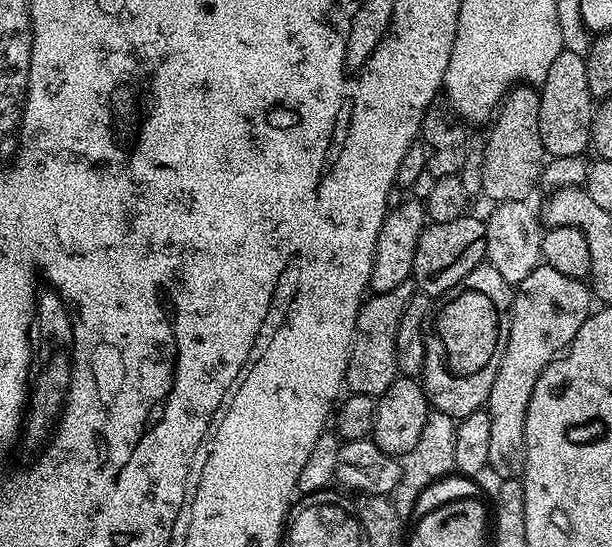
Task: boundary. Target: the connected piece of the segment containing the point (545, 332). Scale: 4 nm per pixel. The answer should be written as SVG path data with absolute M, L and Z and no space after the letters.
M538 266L523 283L516 285L513 297L513 311L507 324L505 353L501 359L499 370L495 374L495 382L491 386L491 394L487 411L491 418L491 447L487 453L489 468L501 480L515 480L524 477L527 446L525 445L525 423L527 422L527 406L531 402L531 394L535 390L535 382L539 374L552 360L564 353L569 343L579 334L579 326L591 314L589 308L591 292L580 280L572 280L567 274L559 274L559 270L548 266Z

